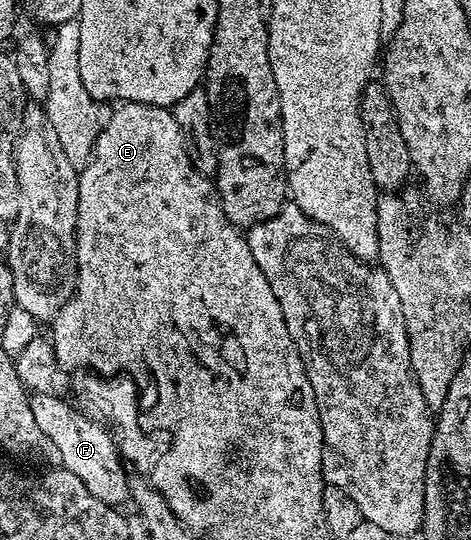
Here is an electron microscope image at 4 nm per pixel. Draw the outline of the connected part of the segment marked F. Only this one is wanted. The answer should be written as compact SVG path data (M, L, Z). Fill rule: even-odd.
M36 392L30 395L30 409L37 426L53 442L53 446L57 447L57 458L63 468L76 474L95 498L100 498L111 507L120 507L130 499L131 480L127 478L124 461L112 435L107 428L104 429L85 415L71 412L70 406L55 395L53 392Z

